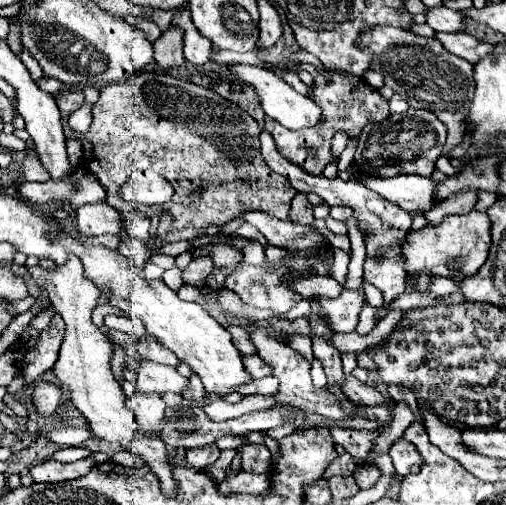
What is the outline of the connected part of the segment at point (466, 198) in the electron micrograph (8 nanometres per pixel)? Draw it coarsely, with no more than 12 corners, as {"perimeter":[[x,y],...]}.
{"perimeter":[[463,190],[425,212],[425,226],[441,224],[447,214],[467,214],[477,202],[477,190]]}

